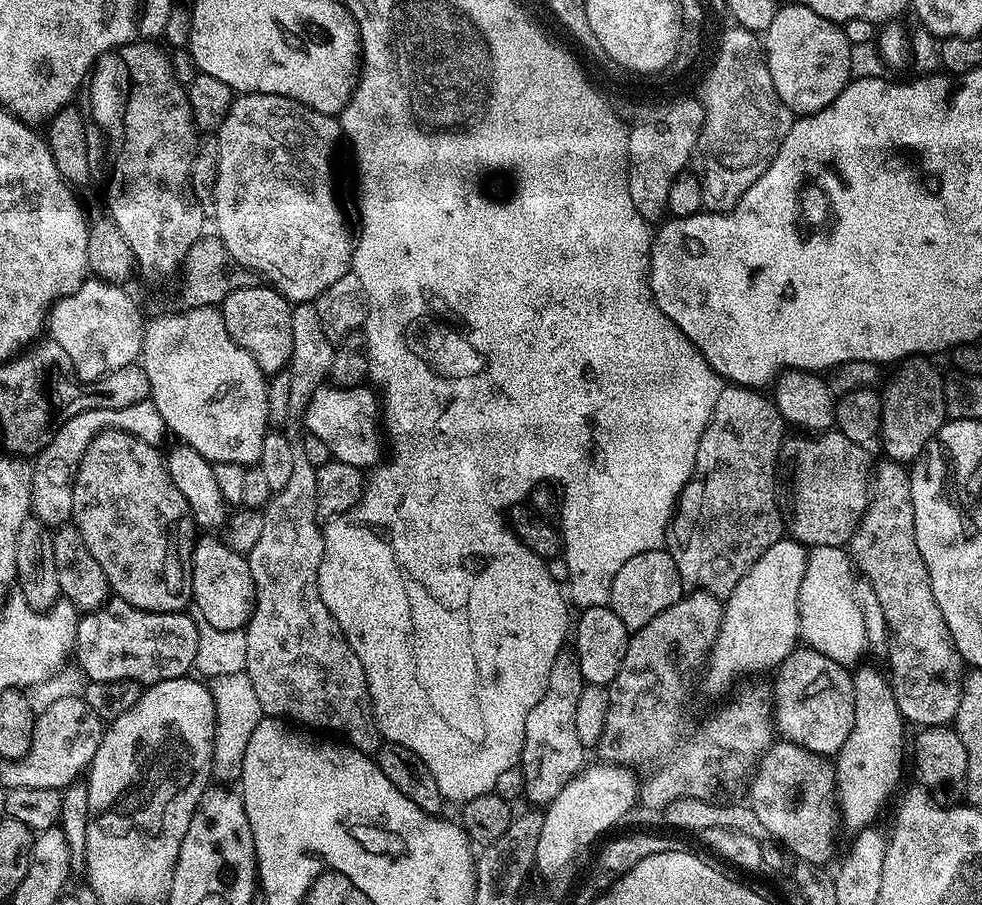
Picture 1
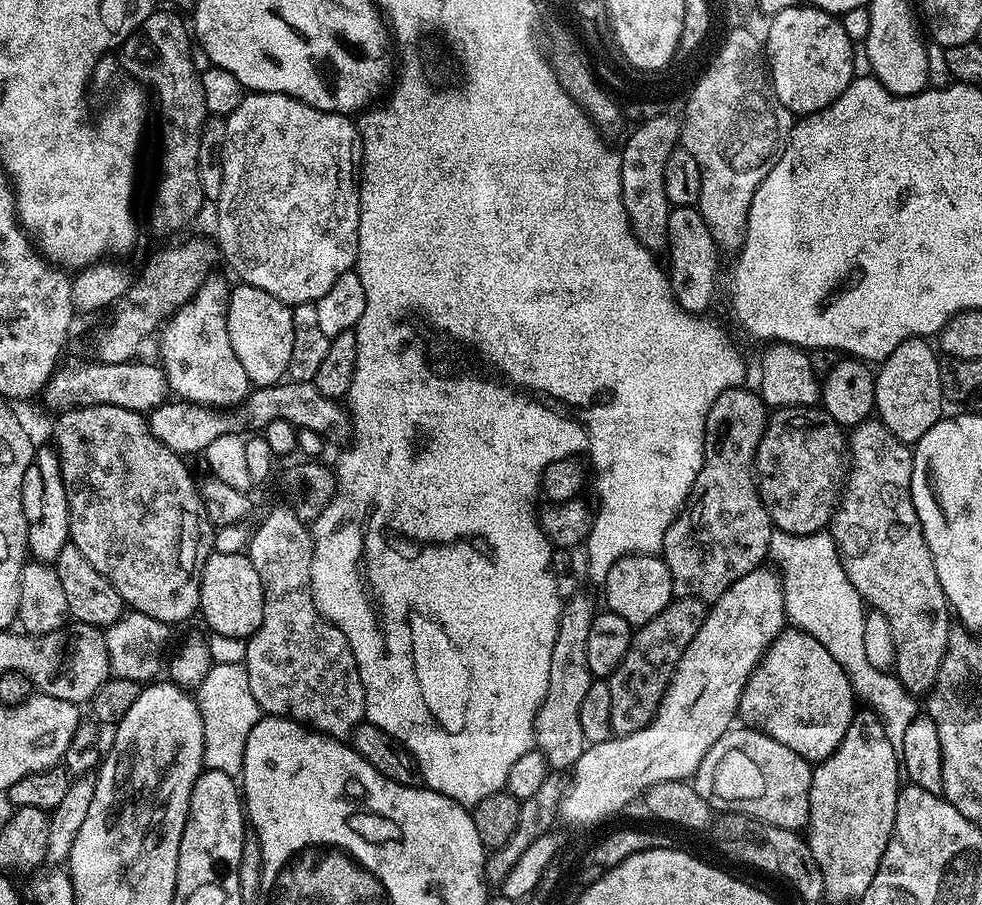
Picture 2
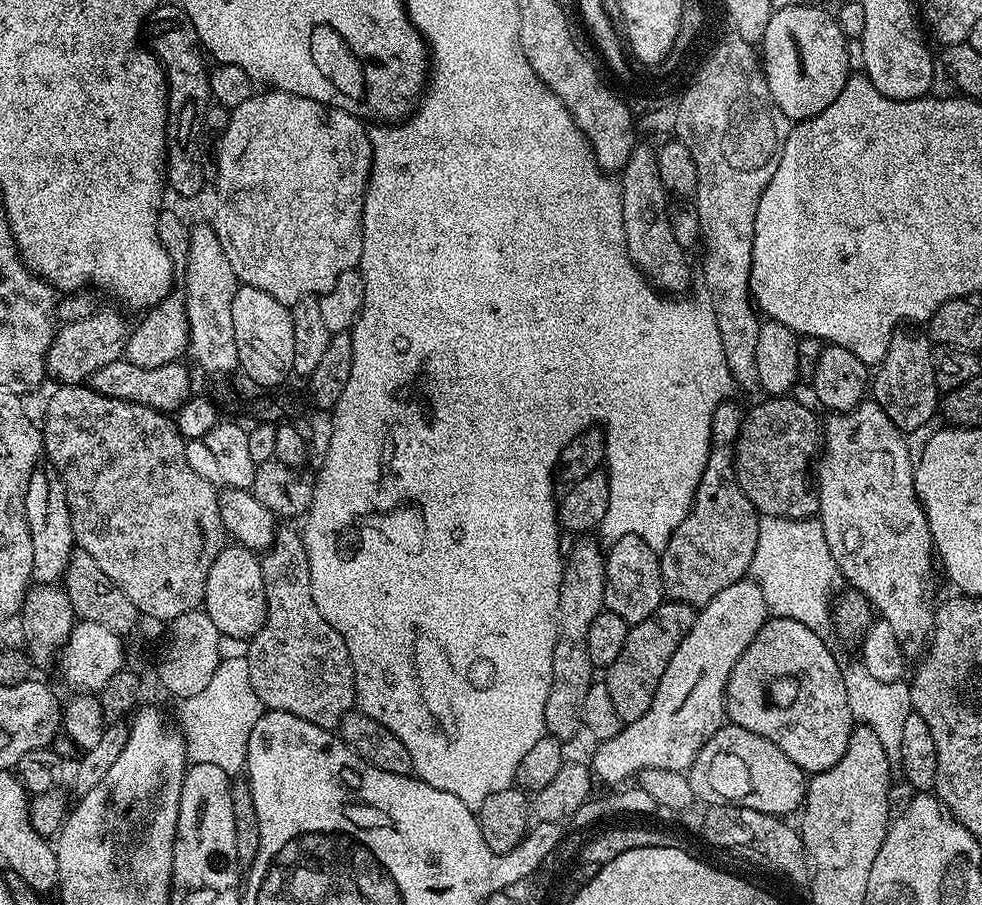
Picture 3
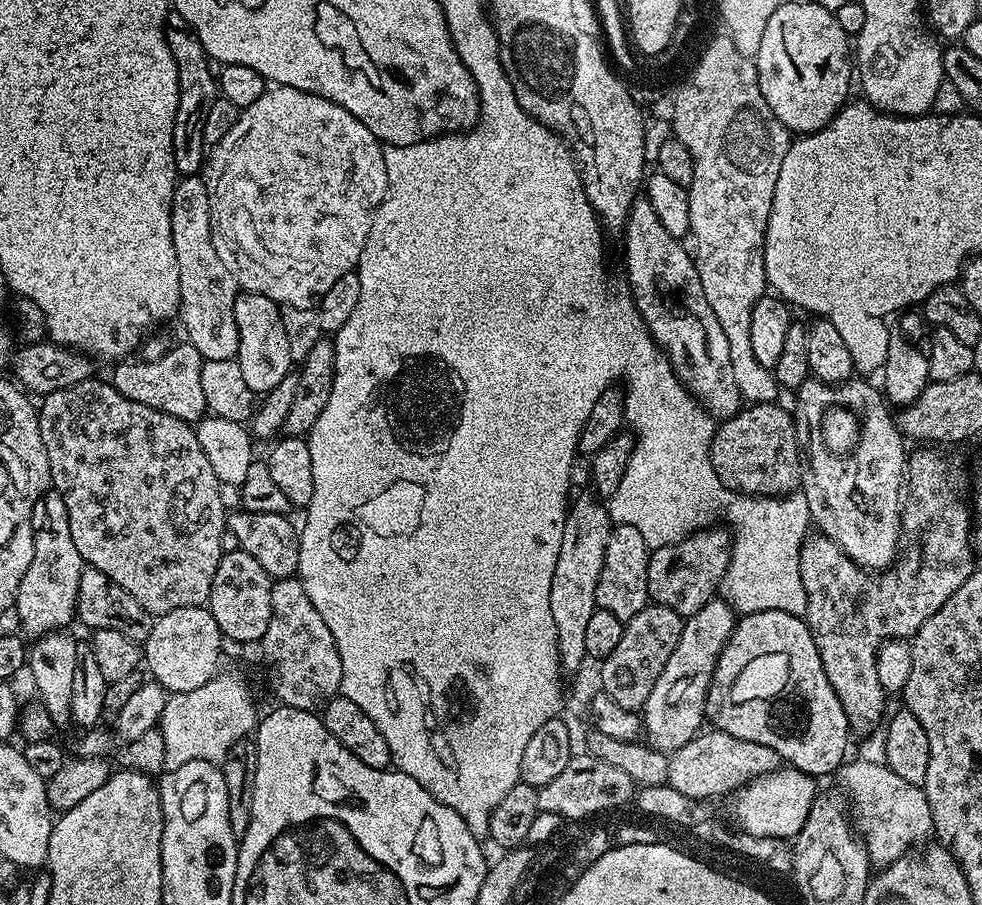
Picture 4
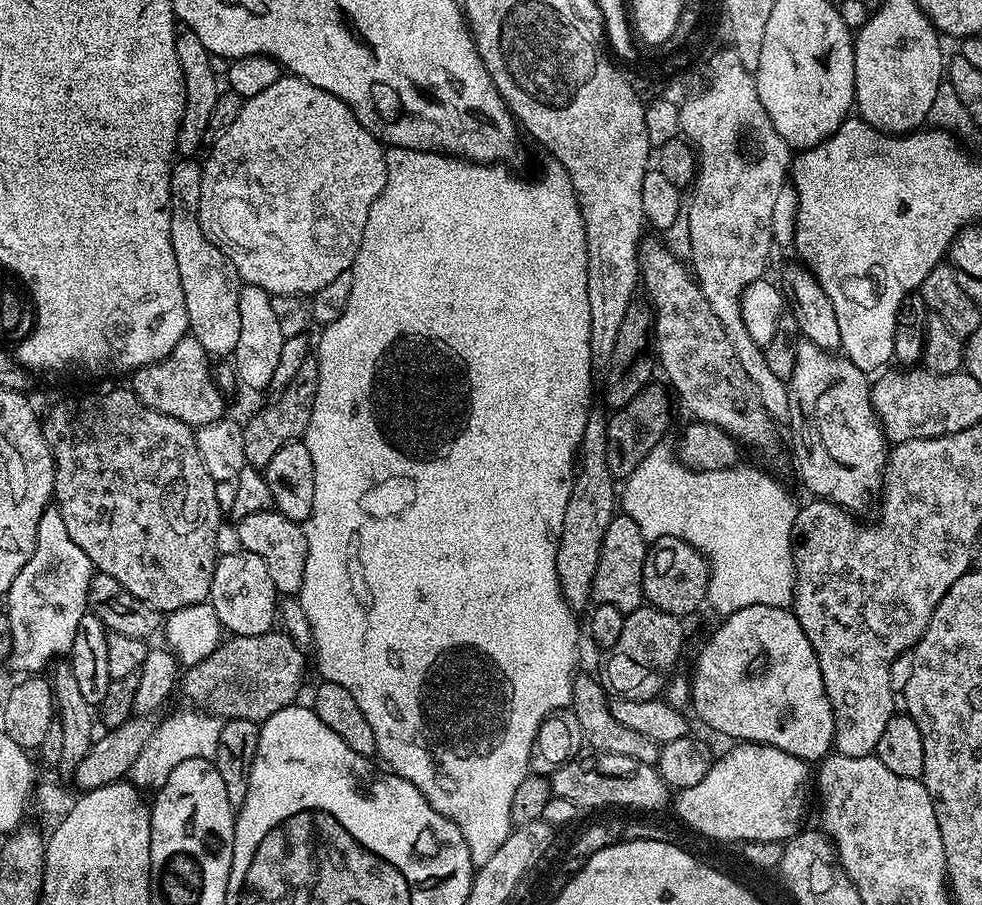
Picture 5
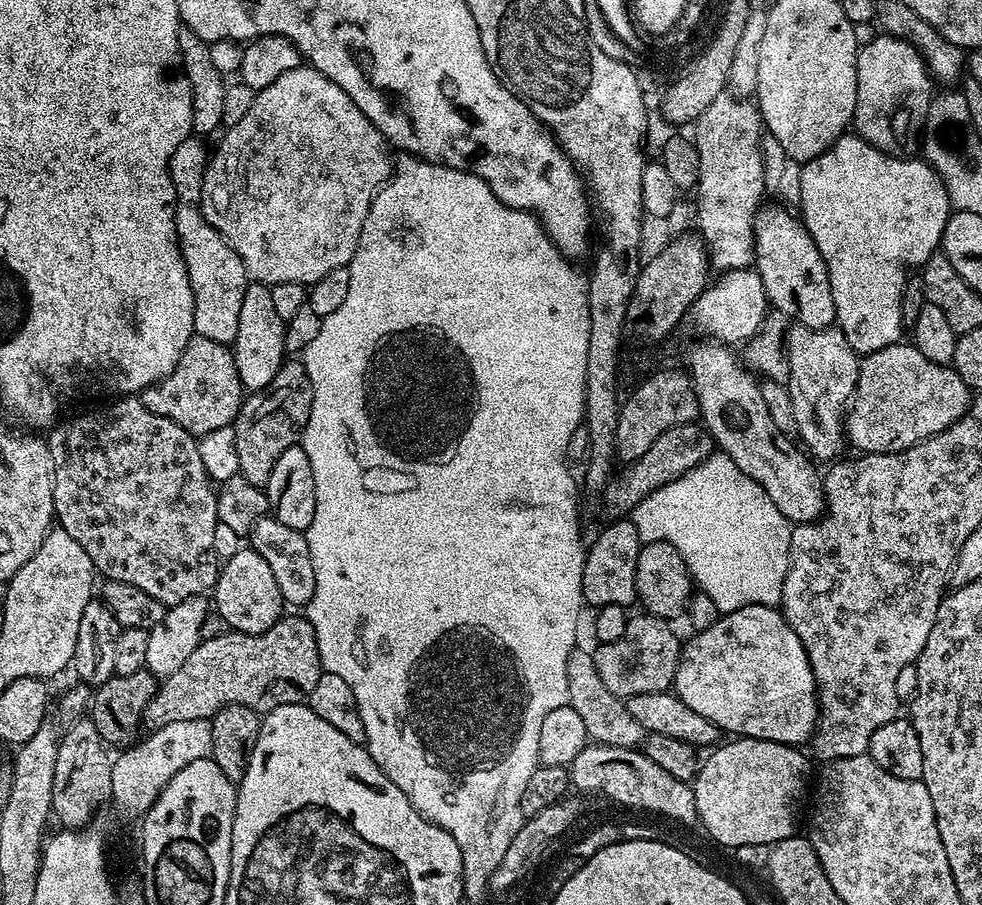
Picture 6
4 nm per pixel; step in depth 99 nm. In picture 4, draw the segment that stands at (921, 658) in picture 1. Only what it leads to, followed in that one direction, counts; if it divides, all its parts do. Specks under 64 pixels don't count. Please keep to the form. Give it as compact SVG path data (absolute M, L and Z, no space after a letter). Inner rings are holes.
M810 378L795 389L796 437L806 461L800 483L813 521L822 527L819 529L857 564L887 565L897 559L902 544L905 437L901 425L899 428L892 421L893 409L883 391L864 380L867 379L853 378L842 384L827 384Z

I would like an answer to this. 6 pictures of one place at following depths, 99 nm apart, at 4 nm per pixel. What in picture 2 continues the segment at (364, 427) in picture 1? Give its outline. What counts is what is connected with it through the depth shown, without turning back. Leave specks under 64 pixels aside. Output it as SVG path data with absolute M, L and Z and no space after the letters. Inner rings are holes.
M281 382L272 384L269 388L253 387L248 393L243 405L244 424L248 428L263 430L270 422L285 420L298 430L314 430L314 434L324 437L329 445L340 444L353 435L353 418L349 409L341 401L326 398L317 390L315 383L297 384L295 382Z

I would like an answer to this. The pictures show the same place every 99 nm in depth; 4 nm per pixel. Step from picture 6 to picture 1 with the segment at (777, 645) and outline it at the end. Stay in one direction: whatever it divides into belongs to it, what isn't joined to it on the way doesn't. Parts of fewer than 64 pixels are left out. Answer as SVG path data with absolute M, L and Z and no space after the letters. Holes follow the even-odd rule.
M797 646L790 655L780 663L779 668L775 669L776 685L770 688L770 704L774 709L774 728L777 733L789 744L799 744L800 747L816 752L820 756L831 757L840 751L842 742L846 742L846 738L850 738L850 730L854 726L854 690L852 689L852 672L845 665L834 662L830 658L826 658L826 654L818 654L818 650L807 646Z

